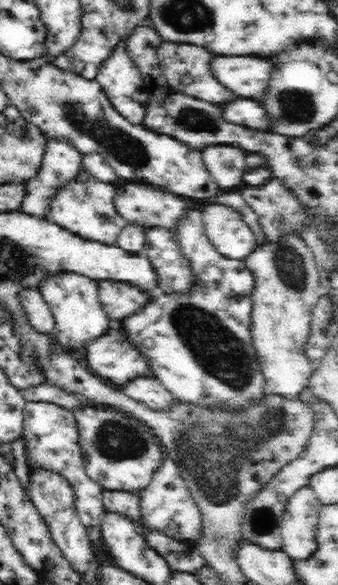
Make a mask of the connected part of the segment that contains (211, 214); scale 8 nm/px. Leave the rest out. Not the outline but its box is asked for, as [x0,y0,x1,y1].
[201,204,254,259]

